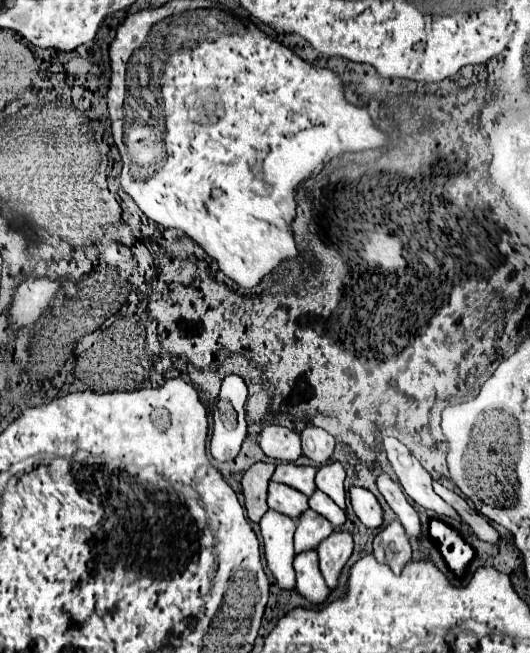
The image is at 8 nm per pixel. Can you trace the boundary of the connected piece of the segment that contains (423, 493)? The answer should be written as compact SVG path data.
M386 437L384 439L384 449L388 453L388 461L394 467L394 473L398 477L398 483L402 485L404 493L418 503L424 509L432 509L436 515L444 515L450 519L458 519L458 513L436 495L436 491L432 489L432 477L430 473L420 465L420 461L408 451L406 445L402 445L398 439L394 437Z

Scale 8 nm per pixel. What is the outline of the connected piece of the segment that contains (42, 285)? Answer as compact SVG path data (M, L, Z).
M24 279L16 293L12 303L12 331L22 329L24 325L34 323L44 311L48 309L52 297L60 291L60 281L50 279Z

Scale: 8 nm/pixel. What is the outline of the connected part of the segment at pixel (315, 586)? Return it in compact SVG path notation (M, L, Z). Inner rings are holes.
M308 551L304 555L296 555L294 569L296 569L296 581L298 581L296 589L298 589L298 593L310 605L322 605L328 599L330 589L324 583L324 577L320 573L316 551Z

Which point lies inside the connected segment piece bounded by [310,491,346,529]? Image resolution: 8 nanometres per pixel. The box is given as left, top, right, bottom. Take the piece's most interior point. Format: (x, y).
(319, 502)

